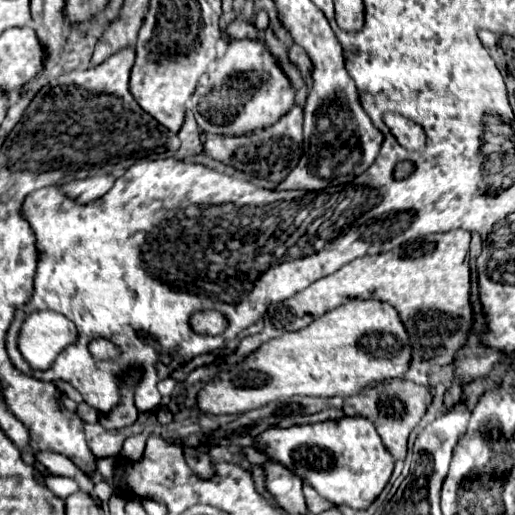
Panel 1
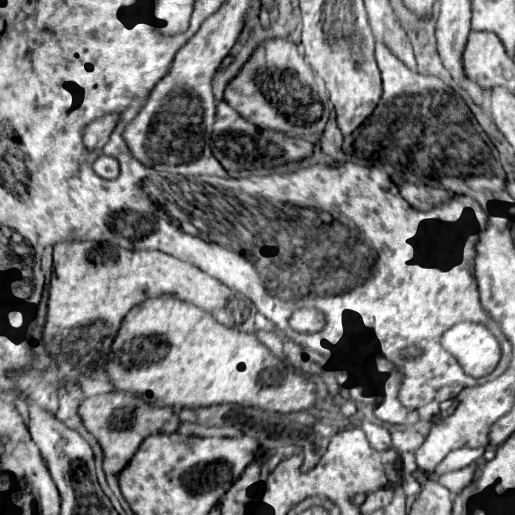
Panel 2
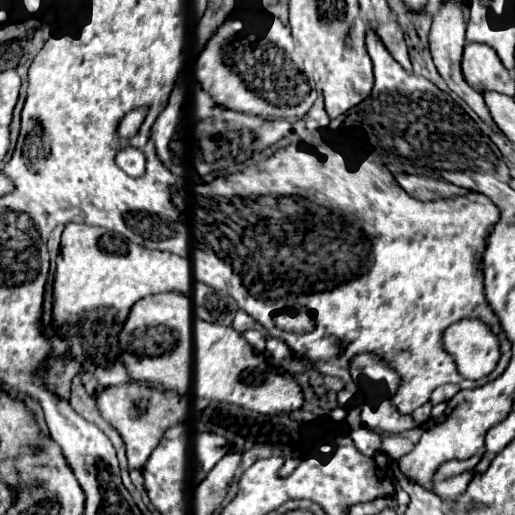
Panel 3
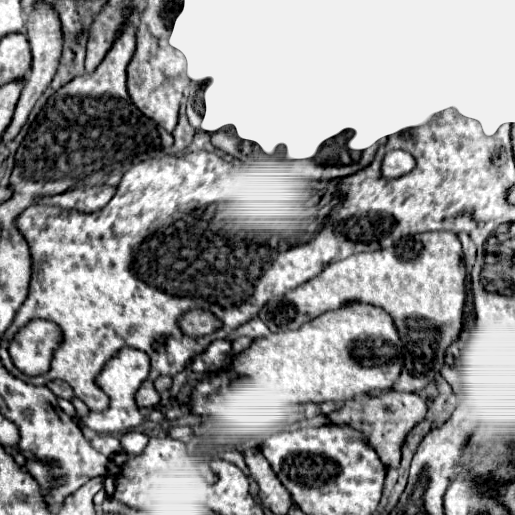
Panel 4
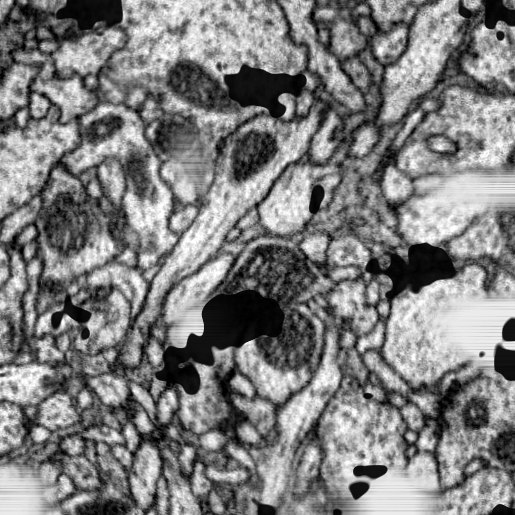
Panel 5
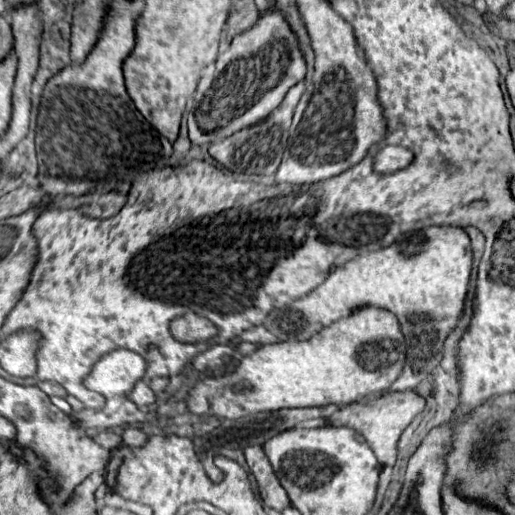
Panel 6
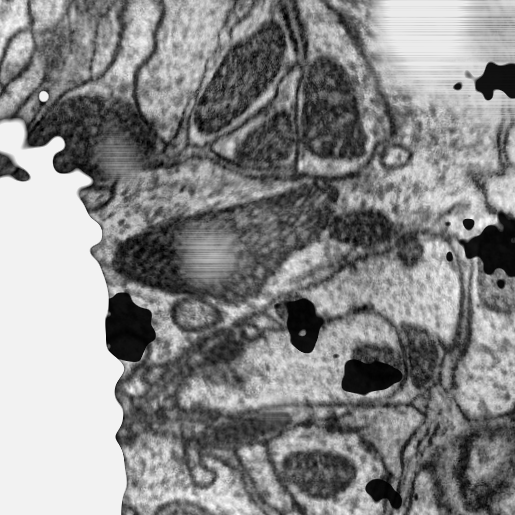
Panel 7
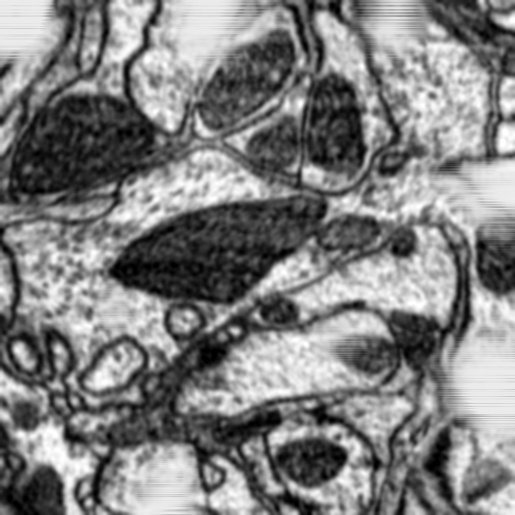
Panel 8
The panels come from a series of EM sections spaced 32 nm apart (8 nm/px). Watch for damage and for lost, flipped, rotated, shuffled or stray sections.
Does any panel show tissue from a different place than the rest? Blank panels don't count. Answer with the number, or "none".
5

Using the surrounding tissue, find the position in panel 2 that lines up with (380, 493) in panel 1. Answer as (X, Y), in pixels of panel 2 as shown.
(132, 510)

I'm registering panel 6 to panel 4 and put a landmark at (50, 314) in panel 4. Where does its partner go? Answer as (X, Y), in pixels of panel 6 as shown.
(39, 320)

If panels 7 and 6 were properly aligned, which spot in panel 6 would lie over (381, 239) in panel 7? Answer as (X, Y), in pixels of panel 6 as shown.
(374, 237)

